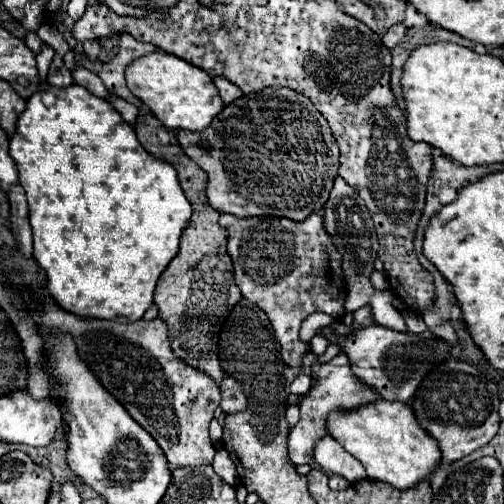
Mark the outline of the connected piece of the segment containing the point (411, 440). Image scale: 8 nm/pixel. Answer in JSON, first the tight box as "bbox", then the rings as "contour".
{"bbox":[327,399,439,489],"contour":[[[381,399],[379,403],[365,405],[357,411],[335,411],[327,417],[327,427],[329,435],[363,463],[369,479],[391,483],[397,489],[411,489],[417,487],[419,481],[427,481],[439,469],[439,443],[435,443],[435,439],[431,439],[431,435],[427,435],[427,431],[423,431],[419,423],[415,423],[415,413],[403,403],[391,403]]]}

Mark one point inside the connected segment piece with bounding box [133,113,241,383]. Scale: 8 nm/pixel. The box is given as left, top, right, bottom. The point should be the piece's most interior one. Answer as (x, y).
(196, 292)

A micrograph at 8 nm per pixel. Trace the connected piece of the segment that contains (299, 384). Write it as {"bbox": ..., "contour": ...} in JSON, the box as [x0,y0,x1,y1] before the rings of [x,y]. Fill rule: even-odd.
{"bbox":[289,373,311,397],"contour":[[[301,373],[301,375],[297,375],[297,377],[295,377],[295,381],[291,383],[291,387],[289,387],[289,389],[291,389],[291,393],[293,393],[293,395],[299,395],[299,397],[301,397],[301,395],[305,395],[305,393],[309,391],[309,387],[311,387],[311,377]]]}

